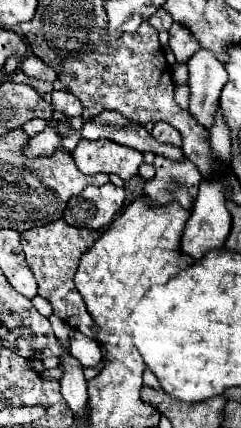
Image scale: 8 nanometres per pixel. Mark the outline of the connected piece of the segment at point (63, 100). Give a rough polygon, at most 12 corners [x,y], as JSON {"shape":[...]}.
{"shape":[[52,92],[56,112],[72,118],[82,114],[82,104],[70,92]]}

